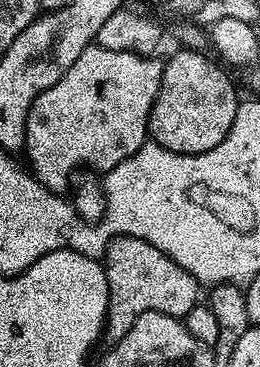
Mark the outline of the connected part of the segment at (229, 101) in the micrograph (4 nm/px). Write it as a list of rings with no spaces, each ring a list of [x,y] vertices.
[[[180,47],[177,50],[169,61],[163,62],[164,70],[160,80],[160,90],[148,116],[148,131],[151,140],[175,153],[205,153],[218,147],[218,143],[222,143],[222,139],[226,139],[236,118],[241,98],[236,97],[236,85],[228,78],[227,71],[229,72],[229,70],[223,64],[215,65],[207,57],[209,54],[199,49]]]

